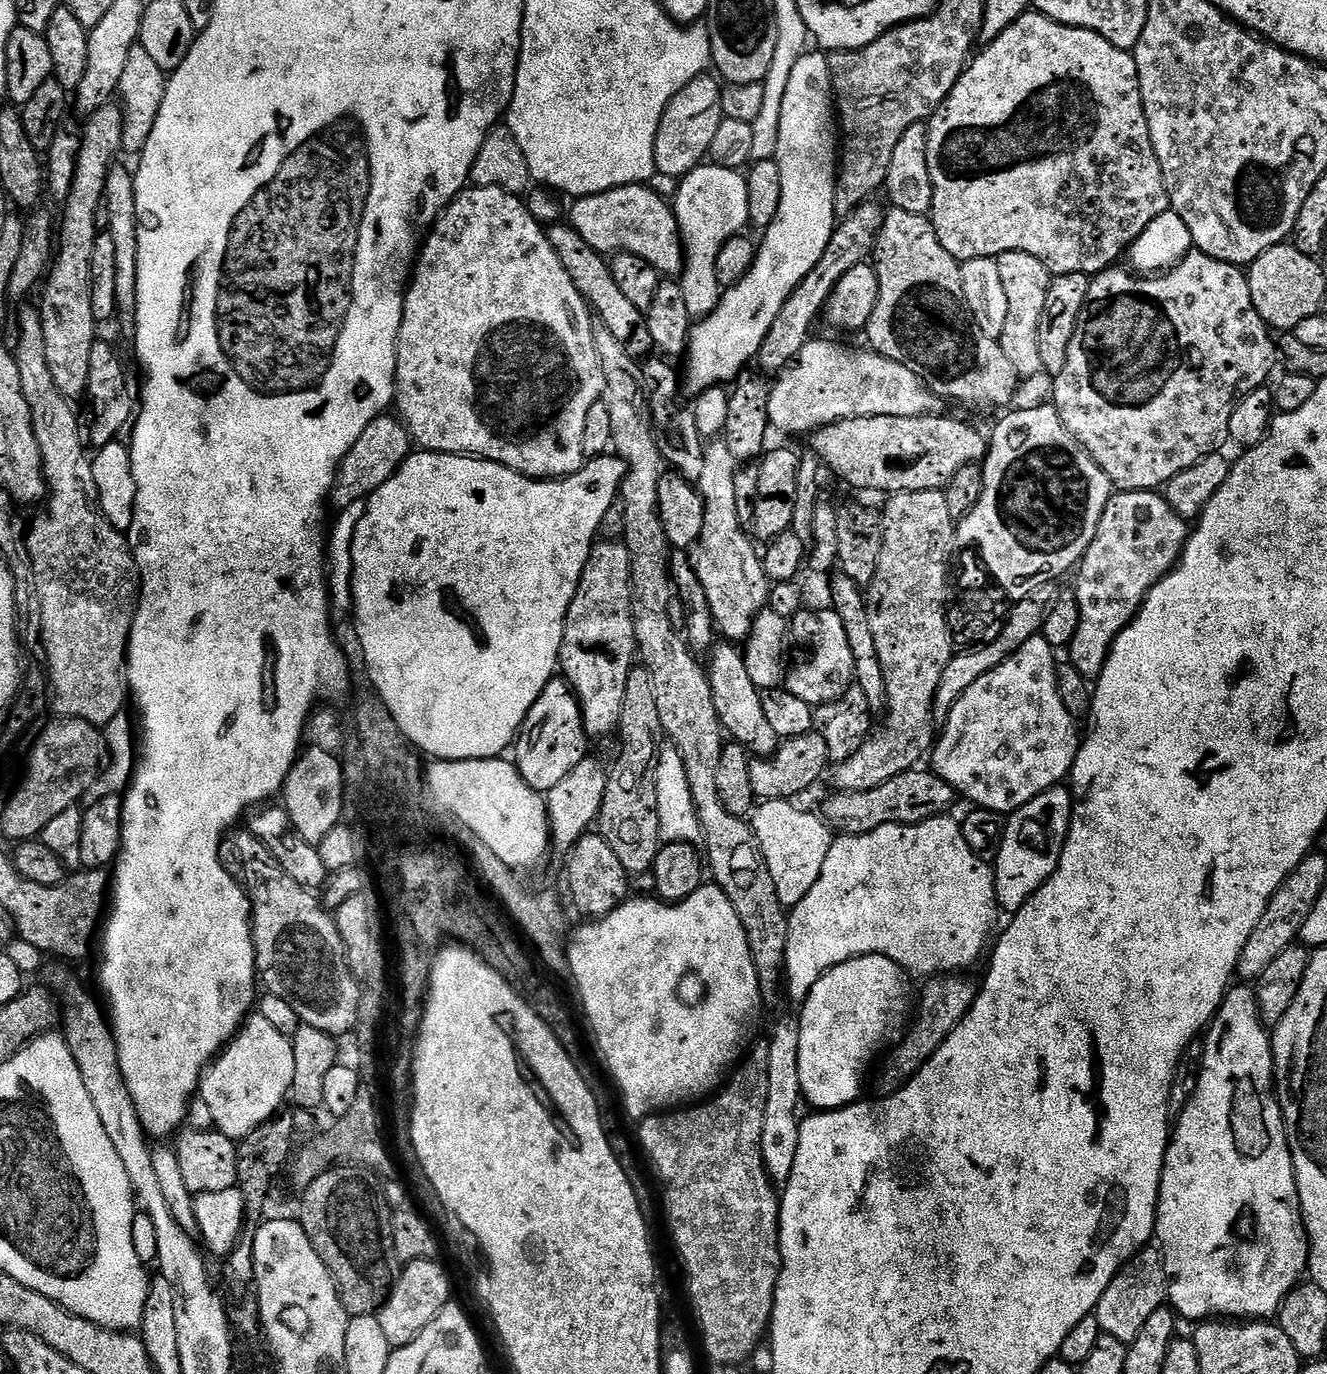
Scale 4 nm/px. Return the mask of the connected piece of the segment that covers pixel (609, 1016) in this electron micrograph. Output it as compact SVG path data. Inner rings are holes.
M715 882L700 885L690 898L679 902L661 902L659 899L634 900L628 898L608 916L595 922L584 922L584 925L567 941L571 979L576 980L576 988L580 991L580 1000L584 1003L584 1012L592 1023L592 1032L596 1035L596 1044L620 1087L620 1096L624 1099L624 1108L636 1122L647 1116L663 1113L665 1110L676 1110L693 1102L703 1101L711 1097L725 1083L726 1077L737 1067L742 1053L745 1051L744 1039L756 1028L756 1019L760 1016L762 1001L760 999L760 983L754 970L754 958L750 954L750 942L746 942L746 930L742 926L742 918L730 906L730 898Z

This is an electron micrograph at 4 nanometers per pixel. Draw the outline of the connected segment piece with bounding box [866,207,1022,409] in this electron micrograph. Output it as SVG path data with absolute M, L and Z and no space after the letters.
M889 207L884 214L884 225L880 237L876 240L874 267L878 274L878 302L866 335L871 351L914 370L934 395L945 401L953 400L956 404L973 404L976 408L1007 409L1016 396L1016 387L1022 384L1022 377L1010 366L1006 354L1002 354L999 340L986 338L977 324L972 322L968 305L962 294L961 261L955 260L938 242L928 216L910 214L910 210Z

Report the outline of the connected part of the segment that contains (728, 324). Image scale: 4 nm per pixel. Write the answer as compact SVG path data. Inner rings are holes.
M820 50L812 51L805 51L794 64L790 82L786 82L786 94L782 94L778 109L778 140L774 157L782 174L782 202L778 202L778 214L763 233L764 241L759 241L754 266L746 278L727 289L720 297L717 308L704 319L697 319L693 323L692 333L688 336L686 388L692 394L699 394L712 387L731 385L747 369L744 367L753 363L762 346L762 338L770 334L770 326L774 326L774 318L778 318L778 310L786 306L790 294L794 294L806 274L818 266L822 254L826 254L826 246L830 246L832 231L837 226L834 198L838 175L838 109L834 103L828 56Z

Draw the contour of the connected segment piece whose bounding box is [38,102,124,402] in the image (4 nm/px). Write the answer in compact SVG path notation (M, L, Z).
M113 102L102 106L98 110L92 112L84 124L84 132L80 136L80 149L78 150L78 158L76 159L76 169L74 170L74 182L70 186L67 196L62 201L64 207L64 217L59 217L58 220L58 243L54 248L54 259L50 265L50 271L46 276L46 283L44 288L44 301L38 304L40 309L40 317L42 318L42 326L44 330L44 337L46 338L46 362L50 366L50 374L54 377L54 384L58 386L58 390L62 390L62 394L68 400L73 402L79 401L79 396L83 397L88 391L88 379L90 378L90 350L94 350L94 346L98 343L98 336L96 336L96 328L98 322L94 318L94 306L92 305L92 259L94 258L94 242L98 235L98 217L100 215L101 207L104 203L104 191L106 190L106 178L110 174L112 165L117 163L118 157L121 155L123 146L123 128L124 128L124 110L119 103Z

